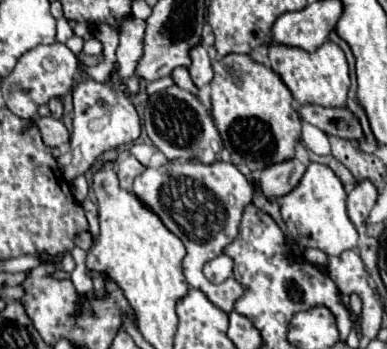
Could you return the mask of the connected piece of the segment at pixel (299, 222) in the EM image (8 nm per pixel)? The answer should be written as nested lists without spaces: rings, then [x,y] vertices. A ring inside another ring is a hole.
[[[312,162],[294,190],[278,198],[282,220],[290,236],[304,248],[320,248],[328,256],[338,256],[346,250],[354,250],[358,244],[358,232],[346,214],[346,192],[340,178],[332,168]]]

